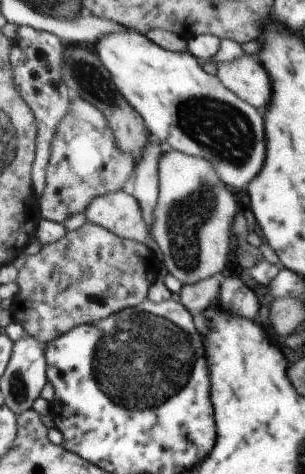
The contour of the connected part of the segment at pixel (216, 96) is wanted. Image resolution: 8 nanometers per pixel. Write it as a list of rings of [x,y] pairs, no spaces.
[[[136,31],[103,36],[95,52],[124,100],[140,114],[150,136],[161,146],[207,160],[233,192],[249,186],[265,160],[263,112],[225,89],[216,76],[205,74],[189,52],[164,50]]]

